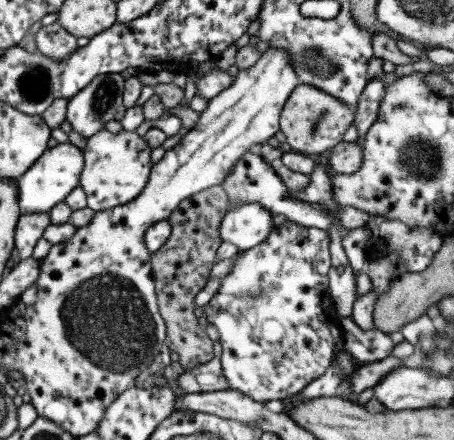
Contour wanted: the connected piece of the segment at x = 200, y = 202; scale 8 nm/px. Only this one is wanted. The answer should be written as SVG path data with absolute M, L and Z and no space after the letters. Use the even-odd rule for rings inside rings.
M222 185L211 186L181 200L167 219L171 225L169 239L160 250L151 253L151 274L156 285L158 308L167 328L165 349L178 353L178 362L184 369L194 368L215 357L214 341L206 334L204 321L194 313L194 300L209 280L217 250L223 243L219 227L230 208L228 193Z

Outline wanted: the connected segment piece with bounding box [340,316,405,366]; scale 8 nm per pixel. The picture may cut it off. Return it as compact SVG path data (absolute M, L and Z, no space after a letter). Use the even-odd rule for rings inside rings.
M341 317L344 338L343 348L352 354L358 365L369 365L384 360L394 350L396 344L404 342L401 332L384 332L374 329L361 329L352 317Z

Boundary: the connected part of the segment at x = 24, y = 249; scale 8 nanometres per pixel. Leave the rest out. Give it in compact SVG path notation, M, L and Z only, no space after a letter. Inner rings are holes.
M44 212L20 214L15 229L15 248L21 260L32 257L34 246L51 224L49 217L49 214Z

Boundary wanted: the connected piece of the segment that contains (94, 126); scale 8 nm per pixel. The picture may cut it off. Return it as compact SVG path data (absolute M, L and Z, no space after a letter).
M121 73L96 76L84 90L67 102L66 121L79 136L90 138L114 120L123 104L125 79Z

